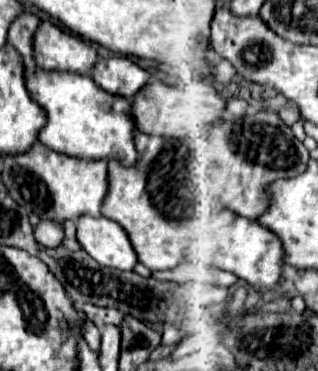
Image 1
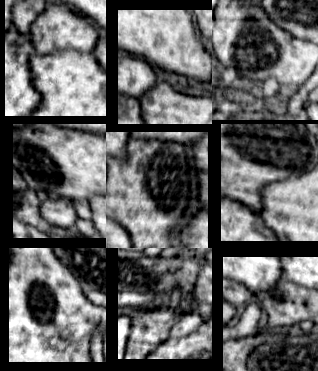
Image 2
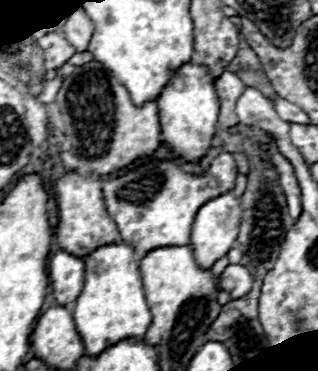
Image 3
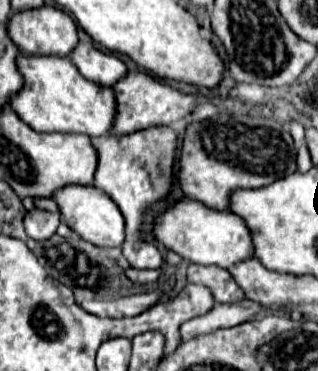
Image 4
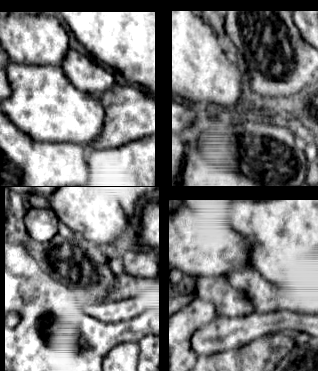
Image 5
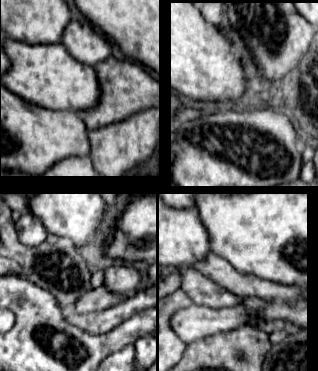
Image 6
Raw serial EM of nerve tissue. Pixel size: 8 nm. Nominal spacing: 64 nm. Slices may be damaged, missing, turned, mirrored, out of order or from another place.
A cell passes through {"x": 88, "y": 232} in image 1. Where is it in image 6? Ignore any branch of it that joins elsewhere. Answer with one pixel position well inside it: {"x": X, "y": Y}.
{"x": 69, "y": 208}

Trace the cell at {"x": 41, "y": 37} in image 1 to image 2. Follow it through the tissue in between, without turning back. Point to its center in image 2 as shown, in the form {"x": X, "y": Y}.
{"x": 58, "y": 29}

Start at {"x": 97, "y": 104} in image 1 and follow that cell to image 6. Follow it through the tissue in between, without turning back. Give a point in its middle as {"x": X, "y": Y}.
{"x": 42, "y": 74}

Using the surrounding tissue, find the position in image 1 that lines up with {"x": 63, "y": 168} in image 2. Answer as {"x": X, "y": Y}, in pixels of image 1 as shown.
{"x": 49, "y": 187}

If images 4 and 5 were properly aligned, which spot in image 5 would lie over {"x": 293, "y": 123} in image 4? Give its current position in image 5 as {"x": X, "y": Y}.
{"x": 306, "y": 134}

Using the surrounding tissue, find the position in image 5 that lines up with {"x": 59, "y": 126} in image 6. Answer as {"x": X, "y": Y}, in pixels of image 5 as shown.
{"x": 53, "y": 151}

